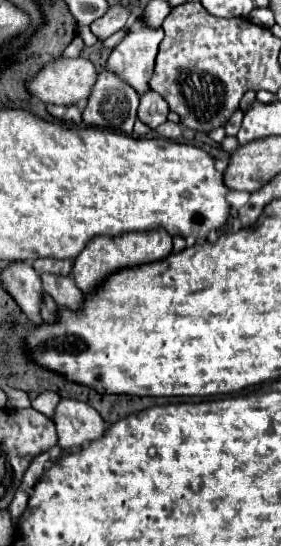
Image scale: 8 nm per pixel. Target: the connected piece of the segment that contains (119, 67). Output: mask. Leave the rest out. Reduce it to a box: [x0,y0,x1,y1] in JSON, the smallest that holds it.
[107,22,163,96]

